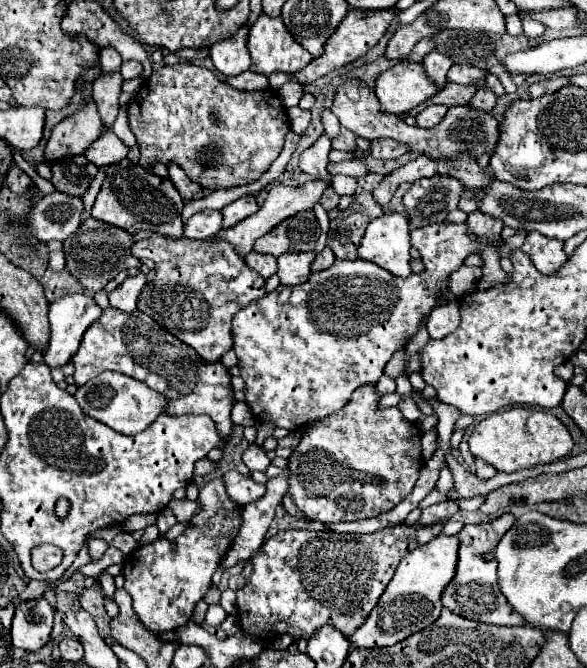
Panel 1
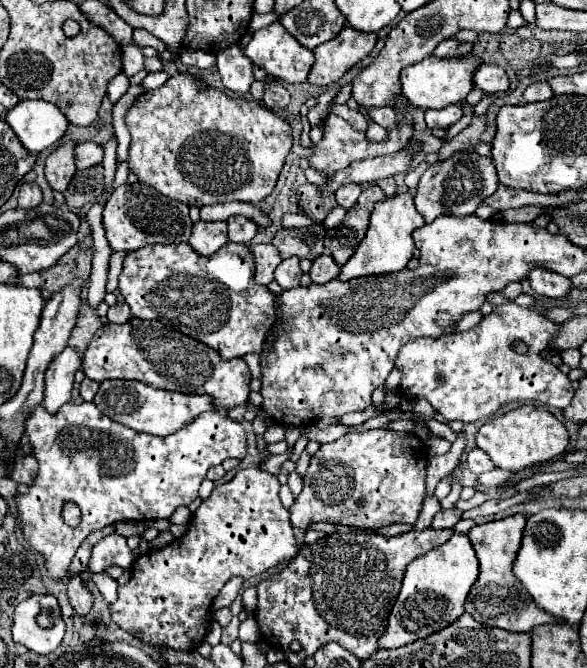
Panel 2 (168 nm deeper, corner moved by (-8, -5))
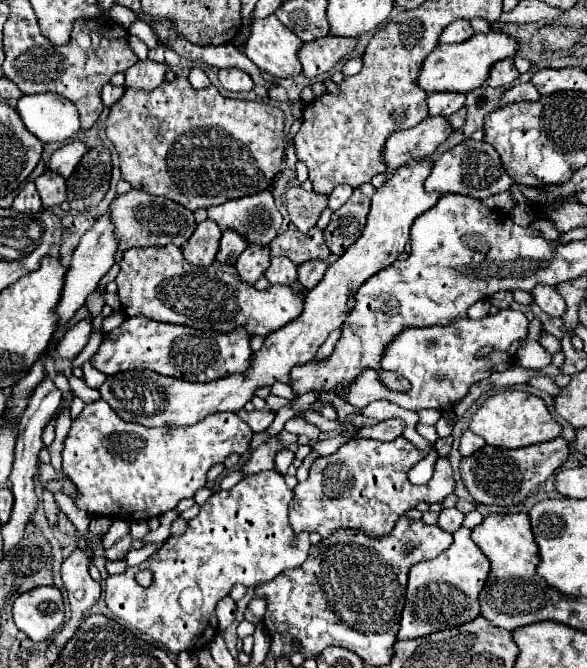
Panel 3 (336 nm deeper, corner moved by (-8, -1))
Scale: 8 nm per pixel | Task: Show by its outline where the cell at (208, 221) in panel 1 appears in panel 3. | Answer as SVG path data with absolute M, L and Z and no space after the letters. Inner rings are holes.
M207 219L197 225L191 239L181 247L183 257L191 265L207 267L215 261L215 255L219 251L219 239L221 239L221 229L211 219Z

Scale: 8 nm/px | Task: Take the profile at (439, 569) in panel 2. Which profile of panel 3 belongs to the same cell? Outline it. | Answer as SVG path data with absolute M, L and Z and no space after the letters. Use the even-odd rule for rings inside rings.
M461 527L453 533L453 545L439 557L423 563L415 563L409 571L407 603L401 617L399 639L427 637L435 631L453 629L479 617L479 593L491 571L491 561L473 543L471 529Z

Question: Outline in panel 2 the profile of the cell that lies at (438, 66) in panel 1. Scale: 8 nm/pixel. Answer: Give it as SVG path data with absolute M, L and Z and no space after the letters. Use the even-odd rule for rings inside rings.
M445 39L443 43L437 45L437 49L433 51L435 57L439 59L461 59L461 57L467 57L469 51L471 51L471 43L459 43L455 39Z

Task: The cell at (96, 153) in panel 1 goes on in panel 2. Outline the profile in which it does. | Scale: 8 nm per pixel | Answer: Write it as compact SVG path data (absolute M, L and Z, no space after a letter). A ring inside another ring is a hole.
M93 141L87 143L79 143L75 147L75 165L77 169L89 169L93 165L103 163L103 145L97 145Z

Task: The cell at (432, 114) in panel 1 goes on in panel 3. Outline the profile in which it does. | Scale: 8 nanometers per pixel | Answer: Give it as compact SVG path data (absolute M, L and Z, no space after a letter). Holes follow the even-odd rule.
M431 93L427 97L429 105L429 115L441 115L441 117L451 117L455 111L459 111L465 103L463 93Z

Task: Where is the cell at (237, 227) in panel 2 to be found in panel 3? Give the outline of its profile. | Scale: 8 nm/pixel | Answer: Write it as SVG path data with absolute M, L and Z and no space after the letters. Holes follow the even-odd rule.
M225 231L221 237L217 261L219 263L233 263L243 253L245 247L247 247L247 241L241 235L237 235L235 231Z

